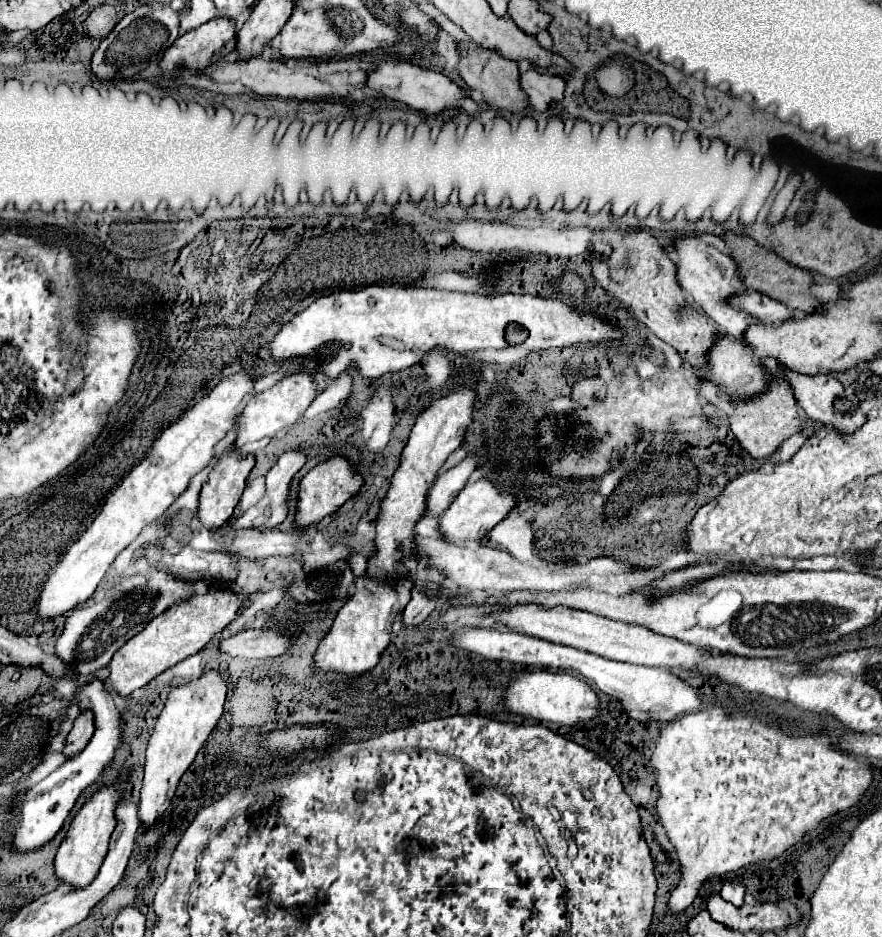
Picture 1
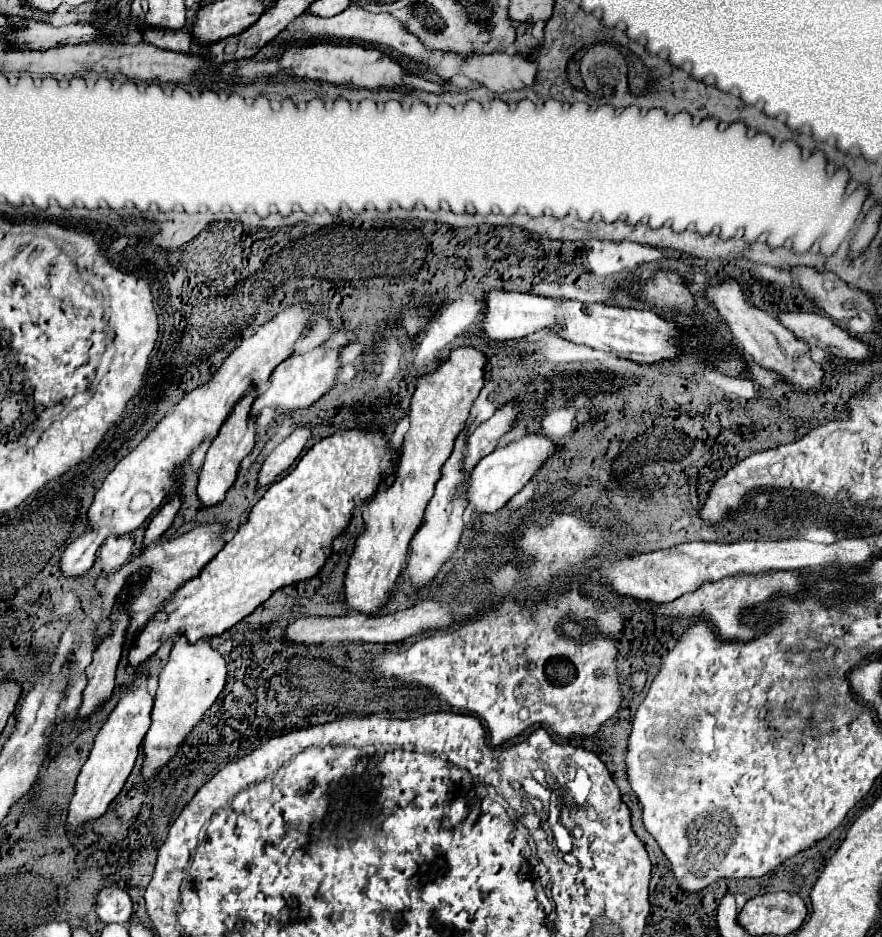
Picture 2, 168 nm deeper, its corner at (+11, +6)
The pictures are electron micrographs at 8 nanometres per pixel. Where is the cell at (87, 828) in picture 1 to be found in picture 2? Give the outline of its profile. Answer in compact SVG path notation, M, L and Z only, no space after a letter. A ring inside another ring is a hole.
M144 671L132 681L132 687L128 689L128 693L118 701L118 705L110 713L108 721L98 731L94 749L92 749L88 761L84 763L84 767L78 775L78 781L76 781L76 793L72 797L70 809L68 809L68 829L76 829L76 827L84 825L86 821L104 815L108 805L112 803L112 799L122 791L122 787L134 767L138 747L150 727L150 711L152 711L154 697L148 693L148 677L150 677L148 671Z

